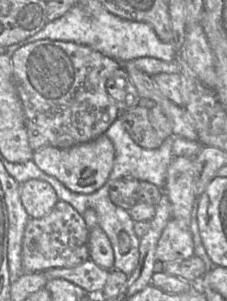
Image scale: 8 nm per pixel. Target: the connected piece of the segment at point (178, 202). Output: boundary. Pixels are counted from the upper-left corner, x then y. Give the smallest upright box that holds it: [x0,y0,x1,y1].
[164,156,196,229]

